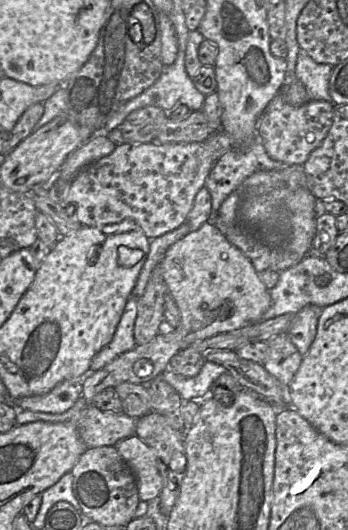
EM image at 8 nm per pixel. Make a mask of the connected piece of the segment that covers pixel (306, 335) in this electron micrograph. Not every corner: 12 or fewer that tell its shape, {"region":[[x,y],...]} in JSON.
{"region":[[307,305],[288,334],[303,357],[316,340],[321,311]]}

